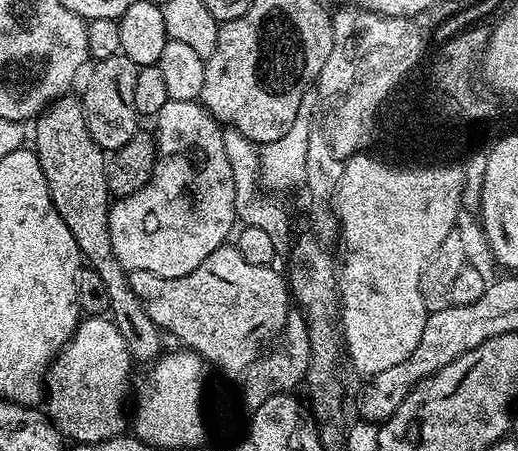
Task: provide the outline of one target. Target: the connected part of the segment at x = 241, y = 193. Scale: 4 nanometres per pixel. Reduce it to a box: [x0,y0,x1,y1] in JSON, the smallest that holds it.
[222,128,292,274]

